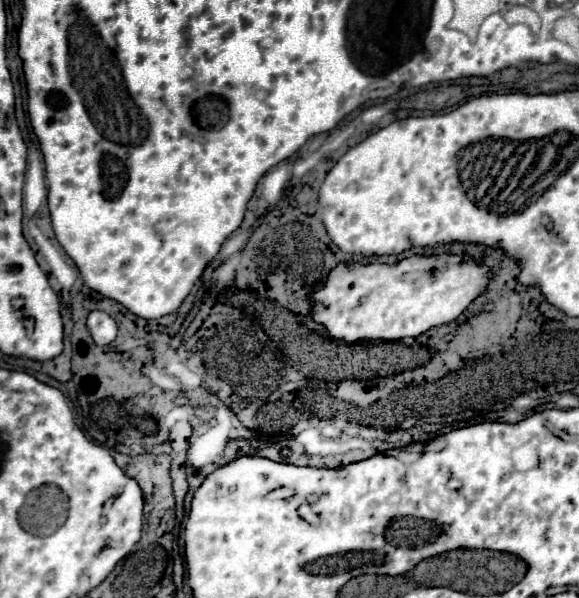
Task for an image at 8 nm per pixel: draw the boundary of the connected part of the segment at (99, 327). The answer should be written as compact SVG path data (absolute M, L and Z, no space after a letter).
M92 311L88 315L88 329L98 345L110 345L116 339L116 321L104 311Z

